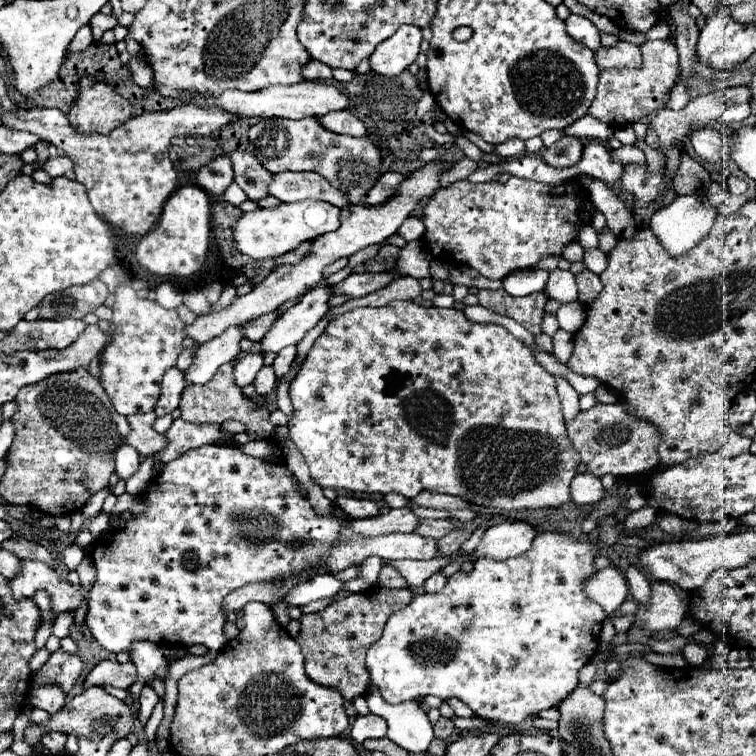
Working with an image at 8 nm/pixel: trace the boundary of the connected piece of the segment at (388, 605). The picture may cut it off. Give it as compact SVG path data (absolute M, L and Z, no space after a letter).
M374 588L362 594L350 594L344 600L332 602L320 612L302 614L300 634L294 638L302 646L302 654L306 658L304 670L310 680L338 690L346 700L354 700L362 696L368 688L364 656L366 650L382 636L384 624L392 612L410 604L412 592L406 590L388 590Z

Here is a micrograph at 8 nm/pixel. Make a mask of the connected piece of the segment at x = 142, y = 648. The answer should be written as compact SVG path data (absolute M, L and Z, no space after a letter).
M134 642L134 650L130 650L130 656L138 668L138 680L128 691L131 696L130 701L137 701L142 684L166 678L170 662L162 654L160 646L154 646L152 642Z

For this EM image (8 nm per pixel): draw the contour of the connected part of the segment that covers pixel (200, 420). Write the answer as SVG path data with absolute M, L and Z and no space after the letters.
M228 362L228 364L222 364L222 368L218 368L218 372L212 376L212 380L208 380L206 384L192 384L192 386L186 386L184 394L182 394L182 400L180 400L180 412L182 412L182 418L186 422L194 422L194 424L206 424L206 422L214 422L214 424L220 424L224 420L238 420L242 424L246 424L248 428L248 434L256 436L256 440L268 440L268 442L274 442L274 436L272 436L272 430L274 426L268 422L268 410L254 404L250 398L246 398L242 394L242 390L236 386L234 382L234 376L232 376L232 370L234 370L234 364Z

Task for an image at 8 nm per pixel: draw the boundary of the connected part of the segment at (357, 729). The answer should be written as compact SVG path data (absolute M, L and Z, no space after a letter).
M374 714L368 716L356 716L354 726L350 732L350 738L354 742L364 742L366 738L382 738L386 736L386 722Z

